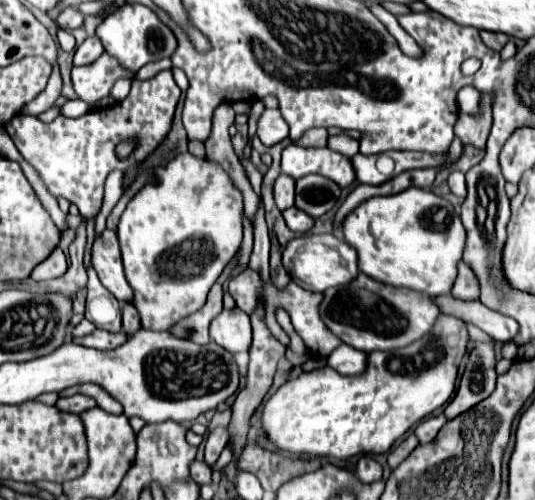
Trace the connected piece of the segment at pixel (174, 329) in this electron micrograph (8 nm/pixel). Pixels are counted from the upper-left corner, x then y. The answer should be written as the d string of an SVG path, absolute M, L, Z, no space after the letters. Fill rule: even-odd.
M214 284L208 292L208 300L204 308L194 312L192 316L186 316L184 320L178 320L174 326L168 328L168 332L176 338L190 340L194 344L208 344L210 342L210 322L222 312L222 286Z

